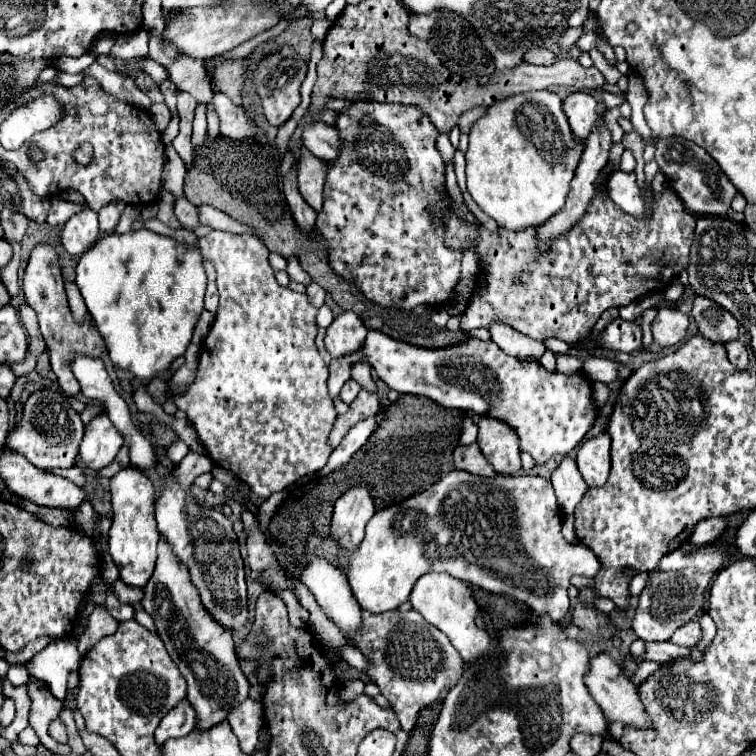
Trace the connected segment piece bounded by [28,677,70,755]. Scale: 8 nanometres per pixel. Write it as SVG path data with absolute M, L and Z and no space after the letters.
M30 677L28 681L28 693L32 697L32 707L30 707L30 727L36 731L40 737L40 743L46 745L54 753L68 755L70 747L68 745L58 745L50 735L48 735L48 725L53 719L58 717L62 709L62 701L56 699L50 689L46 687L44 681Z

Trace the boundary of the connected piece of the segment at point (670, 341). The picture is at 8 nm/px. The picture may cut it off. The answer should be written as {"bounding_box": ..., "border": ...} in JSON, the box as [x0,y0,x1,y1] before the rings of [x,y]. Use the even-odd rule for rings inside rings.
{"bounding_box":[652,307,688,347],"border":[[[660,307],[654,323],[652,323],[652,335],[654,343],[660,347],[674,347],[686,337],[688,329],[688,317],[680,313],[676,307]]]}

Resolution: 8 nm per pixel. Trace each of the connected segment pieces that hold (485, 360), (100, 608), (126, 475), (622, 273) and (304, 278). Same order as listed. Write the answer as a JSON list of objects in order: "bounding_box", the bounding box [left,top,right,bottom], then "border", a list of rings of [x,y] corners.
[{"bounding_box":[328,331,598,465],"border":[[[368,331],[358,353],[332,359],[328,377],[328,393],[332,399],[338,397],[342,385],[350,377],[350,365],[360,357],[366,357],[378,379],[398,393],[422,395],[444,407],[474,411],[504,421],[516,431],[520,449],[530,453],[536,465],[544,465],[556,455],[568,455],[596,423],[598,403],[592,383],[584,373],[576,371],[564,375],[548,371],[534,359],[520,359],[504,353],[492,339],[482,341],[470,337],[468,341],[448,345],[448,349],[416,349],[416,345],[396,341],[380,331]]]},{"bounding_box":[78,605,118,655],"border":[[[96,605],[94,607],[94,611],[90,613],[90,617],[88,617],[88,627],[86,627],[86,631],[80,635],[80,639],[78,639],[78,651],[84,655],[84,653],[88,653],[88,649],[92,649],[92,645],[96,643],[96,641],[100,641],[102,637],[106,637],[106,635],[112,635],[112,633],[116,633],[116,629],[118,629],[118,621],[108,613],[108,609],[104,607],[104,605]]]},{"bounding_box":[110,465,160,587],"border":[[[128,465],[110,479],[112,493],[112,527],[110,527],[110,555],[120,569],[120,579],[132,587],[144,587],[154,573],[156,545],[160,533],[154,519],[156,491],[152,481],[136,467]]]},{"bounding_box":[446,189,696,345],"border":[[[672,189],[664,191],[660,201],[652,205],[652,215],[642,221],[618,209],[608,195],[602,199],[596,193],[592,205],[588,205],[588,213],[584,213],[576,229],[570,229],[570,233],[556,239],[556,243],[550,245],[550,251],[540,259],[536,253],[532,253],[536,251],[534,249],[536,229],[526,229],[518,233],[500,229],[500,233],[494,235],[484,227],[476,229],[460,221],[452,209],[450,197],[446,205],[448,205],[446,209],[448,245],[464,251],[466,245],[472,243],[472,247],[476,247],[476,251],[480,253],[480,261],[488,265],[488,287],[480,295],[474,295],[470,299],[470,305],[462,315],[462,329],[474,331],[478,327],[488,327],[492,321],[500,321],[532,339],[544,341],[548,337],[558,337],[568,345],[574,345],[576,341],[584,339],[606,309],[624,307],[644,297],[648,291],[666,289],[668,283],[688,265],[688,251],[692,245],[692,233],[696,227],[696,217],[684,209],[682,201]]]},{"bounding_box":[286,257,312,285],"border":[[[288,257],[288,269],[286,273],[290,275],[290,281],[296,281],[296,283],[302,283],[302,285],[310,285],[312,279],[308,277],[308,273],[302,269],[300,261],[296,261],[296,257]]]}]

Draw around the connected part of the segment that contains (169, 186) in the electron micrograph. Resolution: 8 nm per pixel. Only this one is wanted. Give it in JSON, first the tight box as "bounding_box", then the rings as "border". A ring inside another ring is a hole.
{"bounding_box":[162,145,184,199],"border":[[[166,145],[166,163],[164,163],[164,173],[162,173],[162,187],[176,199],[184,197],[184,161],[176,153],[172,145]]]}

